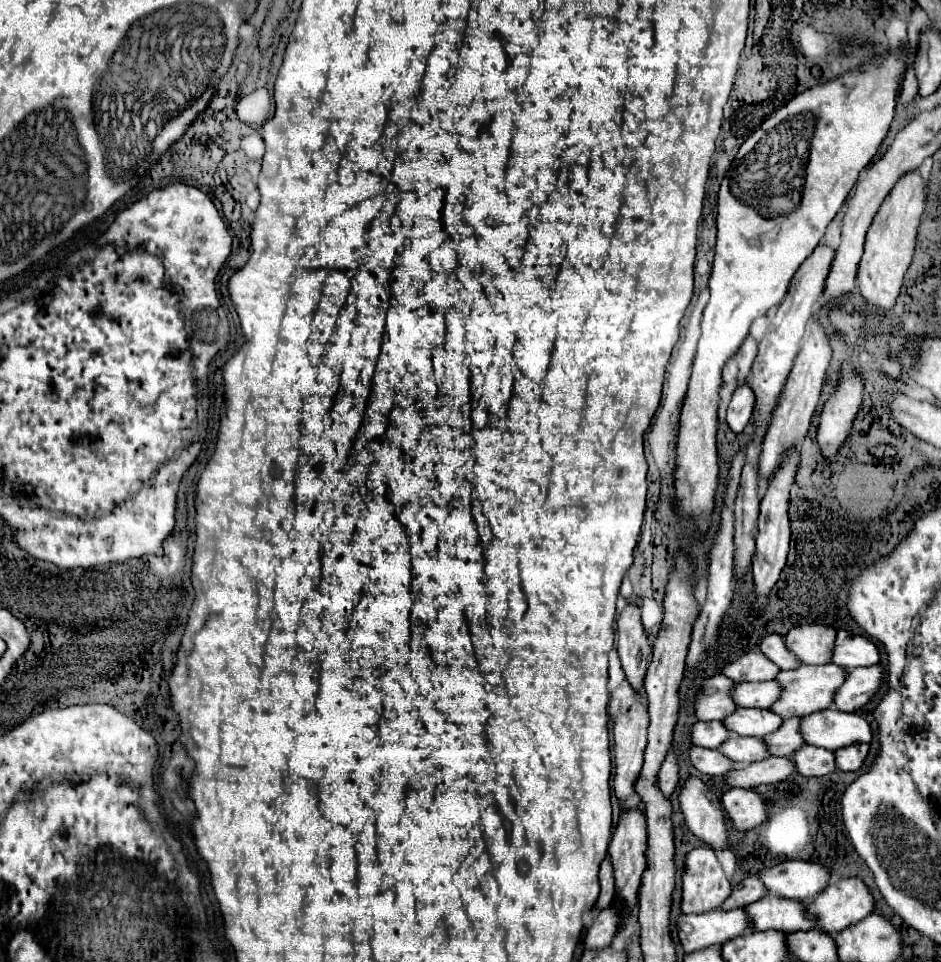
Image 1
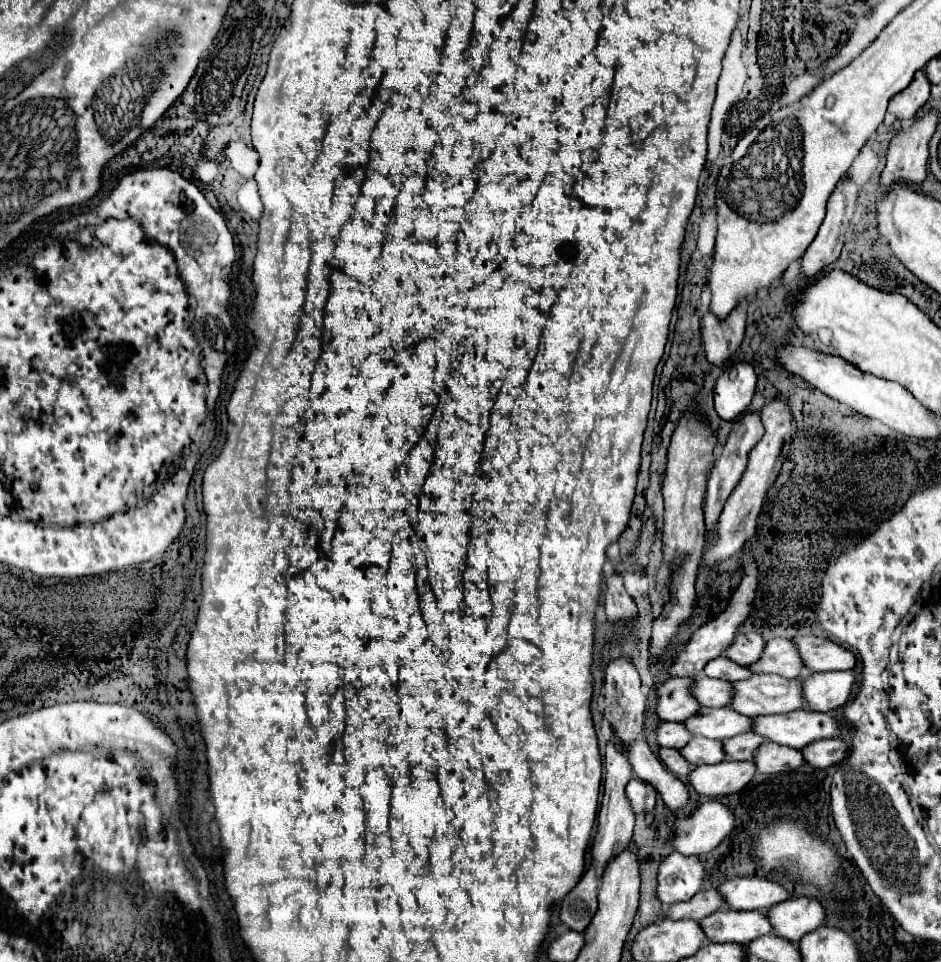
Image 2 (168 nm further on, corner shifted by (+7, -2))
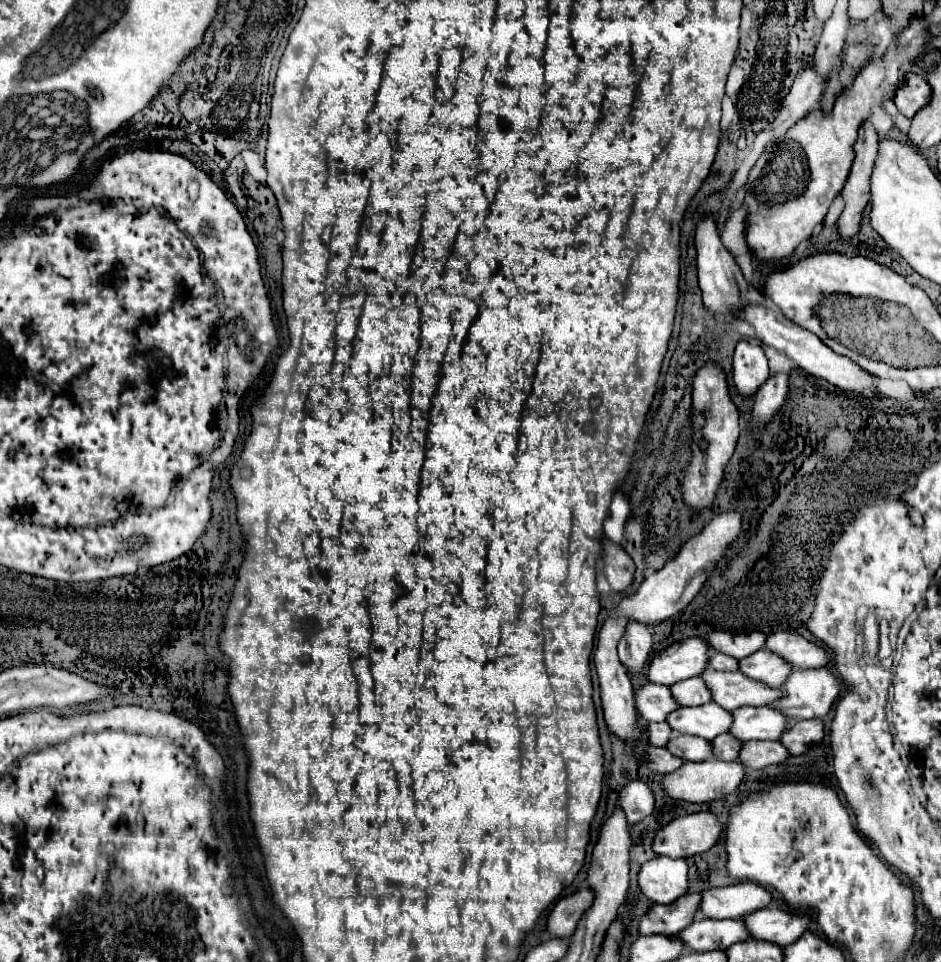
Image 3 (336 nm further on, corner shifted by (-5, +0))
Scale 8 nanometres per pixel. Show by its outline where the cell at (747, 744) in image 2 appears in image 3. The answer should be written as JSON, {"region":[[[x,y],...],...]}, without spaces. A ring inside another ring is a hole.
{"region":[[[729,733],[717,735],[717,739],[711,739],[711,743],[713,743],[713,757],[721,761],[735,761],[741,749],[741,741],[737,741]]]}

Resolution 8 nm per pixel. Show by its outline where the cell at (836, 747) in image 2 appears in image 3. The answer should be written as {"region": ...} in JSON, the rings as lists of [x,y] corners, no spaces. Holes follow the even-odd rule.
{"region":[[[809,719],[809,721],[797,721],[791,725],[785,735],[781,735],[781,743],[791,755],[801,755],[805,749],[813,743],[819,743],[823,739],[823,721],[821,719]]]}

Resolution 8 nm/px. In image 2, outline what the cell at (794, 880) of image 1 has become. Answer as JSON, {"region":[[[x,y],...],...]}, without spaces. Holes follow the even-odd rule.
{"region":[[[747,875],[725,881],[719,887],[719,893],[723,895],[725,905],[729,909],[745,909],[745,911],[749,909],[767,911],[773,905],[789,899],[789,891],[781,883],[775,883],[759,875]]]}

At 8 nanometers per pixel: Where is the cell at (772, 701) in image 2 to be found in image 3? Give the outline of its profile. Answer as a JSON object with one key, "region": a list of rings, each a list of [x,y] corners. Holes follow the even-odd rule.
{"region":[[[705,669],[699,677],[709,687],[713,701],[719,703],[719,707],[725,707],[727,711],[733,711],[741,705],[761,707],[783,695],[781,689],[777,691],[759,681],[753,681],[753,679],[745,677],[741,671],[721,673],[721,671]]]}

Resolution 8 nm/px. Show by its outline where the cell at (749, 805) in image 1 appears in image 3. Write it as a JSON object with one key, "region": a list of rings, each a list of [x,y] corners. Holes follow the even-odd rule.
{"region":[[[713,813],[685,815],[657,829],[651,849],[657,855],[685,859],[711,849],[721,837],[721,823]]]}

